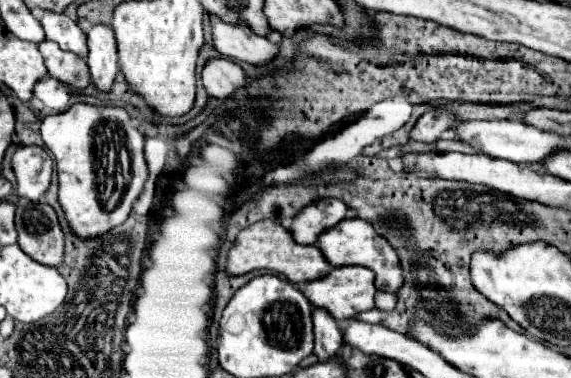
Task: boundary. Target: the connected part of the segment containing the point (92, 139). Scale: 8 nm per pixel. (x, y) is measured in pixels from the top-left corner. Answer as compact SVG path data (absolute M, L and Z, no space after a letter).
M75 103L63 113L55 113L43 119L41 123L41 137L47 149L55 155L57 163L57 177L59 177L59 203L65 211L65 217L73 229L83 239L99 237L107 229L121 225L129 213L133 211L133 203L145 189L145 181L149 177L149 167L143 153L145 135L133 127L131 115L125 107L115 105L91 105L91 103Z

